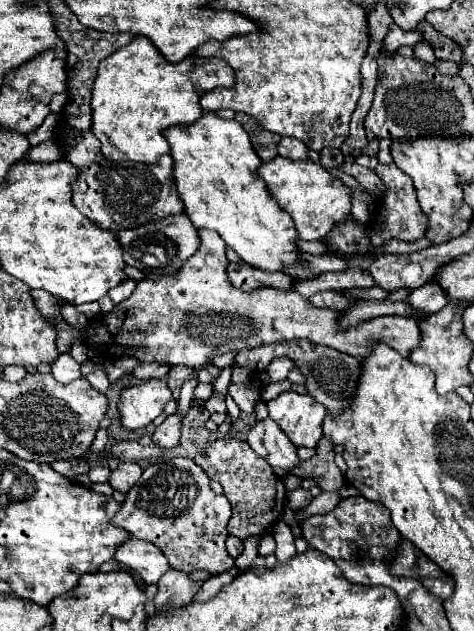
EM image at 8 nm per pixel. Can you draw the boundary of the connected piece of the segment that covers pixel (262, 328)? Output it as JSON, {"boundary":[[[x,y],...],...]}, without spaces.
{"boundary":[[[199,230],[199,240],[201,246],[177,274],[169,276],[157,276],[157,274],[145,274],[143,280],[137,282],[135,292],[129,300],[115,304],[109,314],[101,314],[99,318],[93,318],[87,322],[83,330],[77,330],[69,326],[61,314],[59,314],[59,300],[53,298],[45,290],[31,290],[31,298],[41,310],[41,314],[53,318],[57,322],[57,350],[59,354],[69,352],[73,344],[81,342],[89,348],[97,348],[103,352],[107,350],[109,358],[121,358],[121,356],[133,356],[139,362],[159,362],[159,364],[185,364],[191,368],[203,368],[207,362],[211,362],[219,354],[227,352],[239,352],[239,350],[251,350],[257,346],[273,344],[273,342],[283,342],[283,340],[299,340],[307,338],[315,344],[335,348],[339,352],[351,354],[351,356],[369,356],[375,344],[387,344],[393,350],[397,350],[401,356],[407,356],[409,350],[417,348],[421,342],[421,332],[417,326],[417,320],[407,318],[407,316],[381,316],[381,318],[371,318],[369,322],[361,322],[361,326],[353,326],[353,330],[341,330],[337,322],[341,320],[341,310],[329,310],[329,308],[315,308],[307,298],[297,294],[295,290],[273,290],[273,288],[261,288],[253,292],[241,292],[231,286],[227,278],[227,244],[225,240],[213,232],[213,230]]]}

